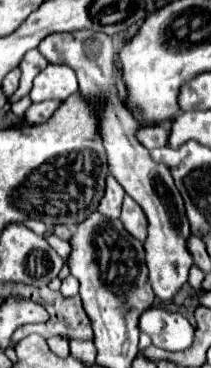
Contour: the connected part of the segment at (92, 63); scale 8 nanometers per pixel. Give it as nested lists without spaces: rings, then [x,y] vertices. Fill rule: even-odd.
[[[78,30],[78,32],[68,32],[68,34],[50,34],[44,38],[38,46],[40,54],[50,62],[50,64],[66,64],[70,66],[80,84],[82,94],[116,94],[112,90],[112,78],[114,78],[114,54],[116,54],[116,44],[114,38],[108,34],[100,34],[94,30]]]

